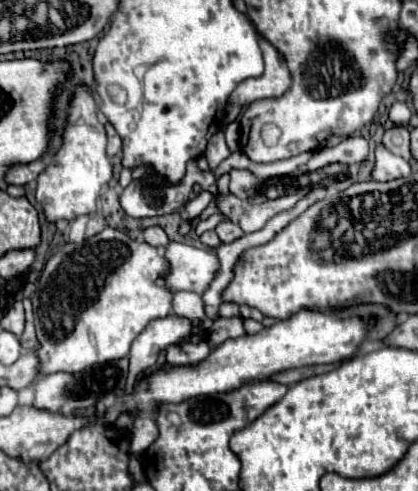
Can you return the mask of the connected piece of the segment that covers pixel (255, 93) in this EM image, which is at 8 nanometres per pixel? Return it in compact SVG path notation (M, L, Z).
M260 36L260 50L264 54L264 72L256 78L248 78L236 86L236 90L230 94L230 100L225 108L225 118L221 129L236 120L240 114L240 108L244 104L252 104L262 98L280 98L288 88L292 86L292 74L288 70L288 64L284 56L264 38Z

